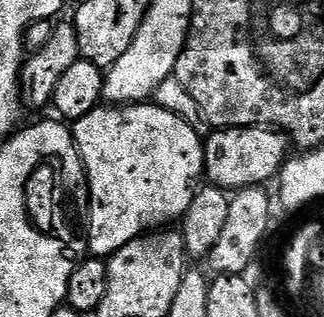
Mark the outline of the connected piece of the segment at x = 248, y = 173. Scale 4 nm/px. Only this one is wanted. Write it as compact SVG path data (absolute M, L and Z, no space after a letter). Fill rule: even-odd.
M272 126L222 128L211 134L212 137L204 140L204 171L215 187L225 190L263 185L263 180L268 180L271 176L273 179L279 173L289 155L289 137L284 137L280 130Z

